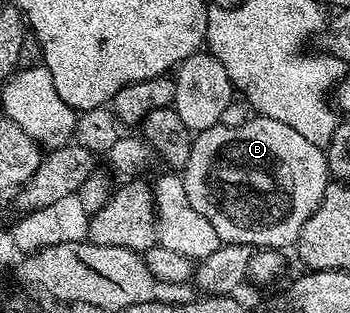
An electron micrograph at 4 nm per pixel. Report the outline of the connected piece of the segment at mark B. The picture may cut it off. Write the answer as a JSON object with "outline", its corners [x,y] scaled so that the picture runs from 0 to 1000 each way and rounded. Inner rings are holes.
{"outline":[[[740,367],[709,377],[689,403],[643,403],[620,393],[603,412],[560,425],[546,466],[546,505],[534,505],[534,530],[523,543],[523,572],[534,633],[546,633],[546,658],[557,658],[557,671],[569,671],[569,684],[580,684],[580,696],[591,696],[591,709],[603,709],[603,722],[614,722],[614,748],[626,748],[631,770],[646,780],[720,780],[737,796],[789,792],[794,799],[814,799],[823,780],[826,789],[846,783],[854,735],[866,735],[866,709],[877,709],[877,696],[889,696],[889,684],[900,684],[900,671],[946,581],[940,502],[920,473],[877,454],[877,441],[866,441],[866,428],[849,425],[846,415],[831,415],[831,403],[809,403],[809,390],[786,390],[786,377]]]}

